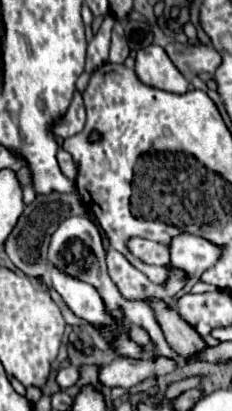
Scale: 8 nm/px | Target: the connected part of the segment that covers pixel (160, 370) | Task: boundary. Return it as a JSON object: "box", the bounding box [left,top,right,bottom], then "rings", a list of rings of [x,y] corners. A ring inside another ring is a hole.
{"box":[98,356,176,388],"rings":[[[160,356],[156,362],[152,360],[132,360],[132,358],[114,358],[110,364],[100,366],[98,380],[106,388],[132,388],[134,384],[150,378],[164,376],[176,368],[174,360]]]}

